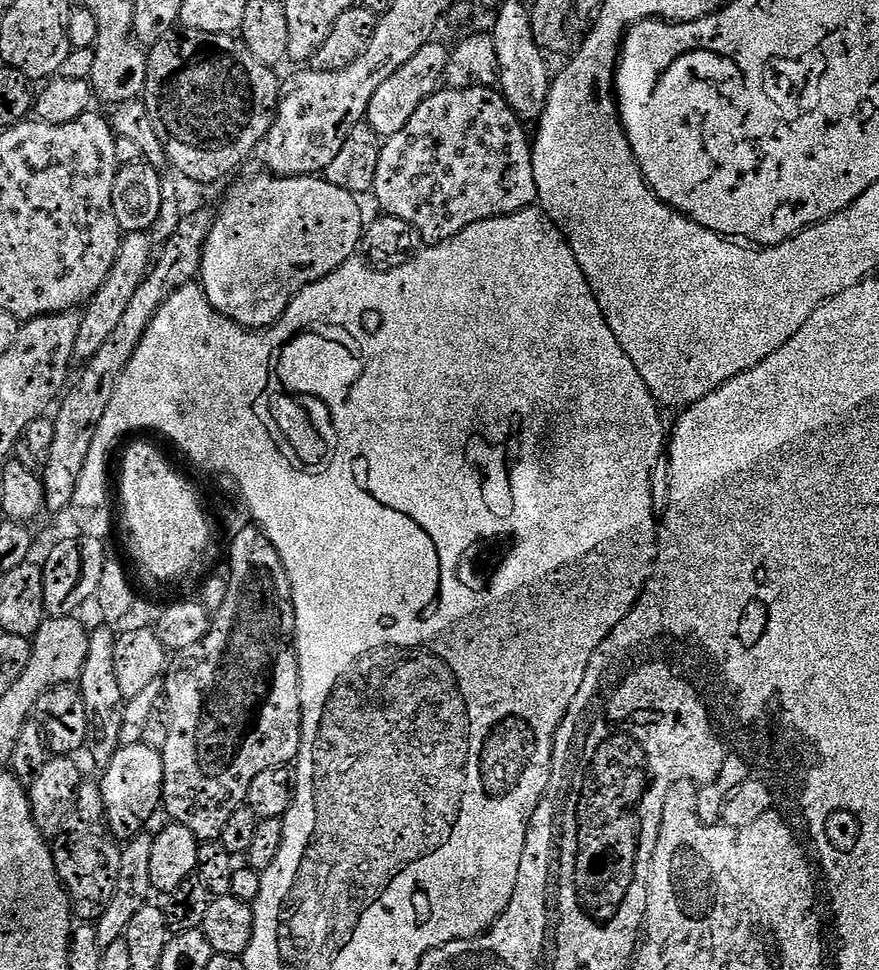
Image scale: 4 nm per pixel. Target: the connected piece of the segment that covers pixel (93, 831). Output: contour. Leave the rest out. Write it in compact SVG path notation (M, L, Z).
M85 779L76 795L76 805L66 818L62 830L51 841L52 857L56 873L64 883L75 915L96 922L114 897L118 880L121 845L108 830L106 810L102 802L102 790L95 779Z

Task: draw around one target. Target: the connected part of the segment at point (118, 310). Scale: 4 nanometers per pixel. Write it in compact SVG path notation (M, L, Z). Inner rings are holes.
M130 232L120 241L118 258L106 278L106 282L96 295L88 301L80 317L78 326L78 342L74 342L74 357L77 361L86 362L98 354L98 349L105 344L106 338L118 327L122 313L126 306L130 306L130 298L138 294L138 286L148 276L148 270L154 263L154 248L152 252L152 240L148 232Z

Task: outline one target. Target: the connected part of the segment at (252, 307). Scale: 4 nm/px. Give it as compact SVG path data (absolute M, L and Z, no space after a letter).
M264 174L240 180L228 192L220 213L215 213L212 229L204 244L198 283L204 289L210 306L227 320L243 328L267 330L278 323L292 299L307 284L326 278L338 266L357 255L362 244L366 219L353 193L332 185L319 175L278 176Z

